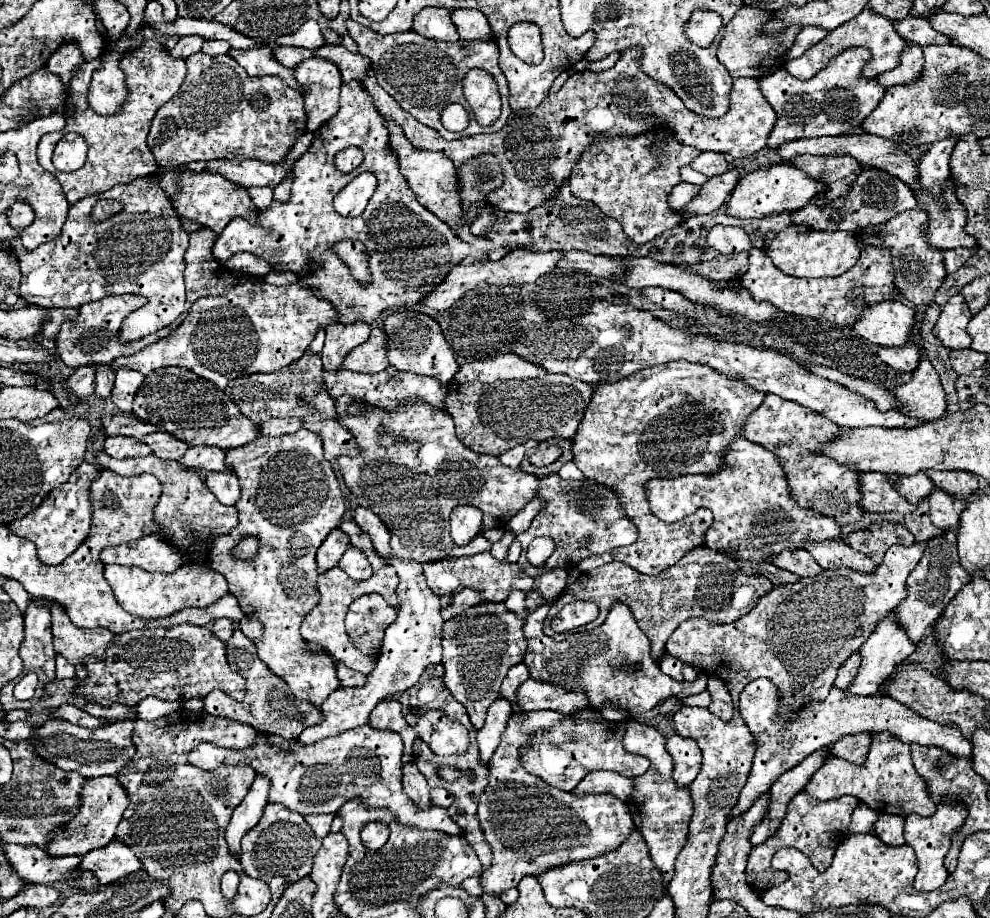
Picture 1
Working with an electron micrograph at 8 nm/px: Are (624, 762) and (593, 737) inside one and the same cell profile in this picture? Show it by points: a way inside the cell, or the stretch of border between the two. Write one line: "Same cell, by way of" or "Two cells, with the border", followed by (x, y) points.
Same cell, by way of (614, 760)

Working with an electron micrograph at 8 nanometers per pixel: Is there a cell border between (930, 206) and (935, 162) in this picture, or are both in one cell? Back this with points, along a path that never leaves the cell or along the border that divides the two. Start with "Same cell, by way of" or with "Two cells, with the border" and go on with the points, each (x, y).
Two cells, with the border (922, 188), (925, 188), (925, 190), (930, 195), (937, 196), (939, 198)

